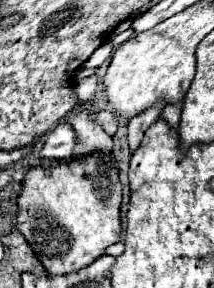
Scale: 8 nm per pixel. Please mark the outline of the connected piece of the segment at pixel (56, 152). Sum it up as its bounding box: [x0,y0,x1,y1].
[40,122,76,160]

